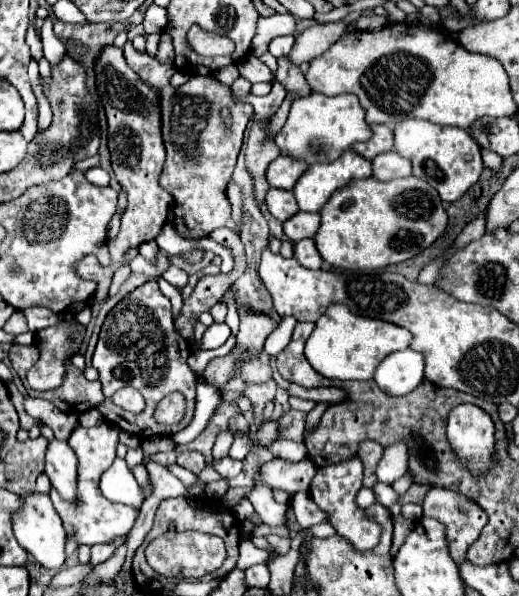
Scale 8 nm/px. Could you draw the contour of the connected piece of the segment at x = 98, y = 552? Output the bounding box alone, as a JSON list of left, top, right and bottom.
[89,538,125,568]

